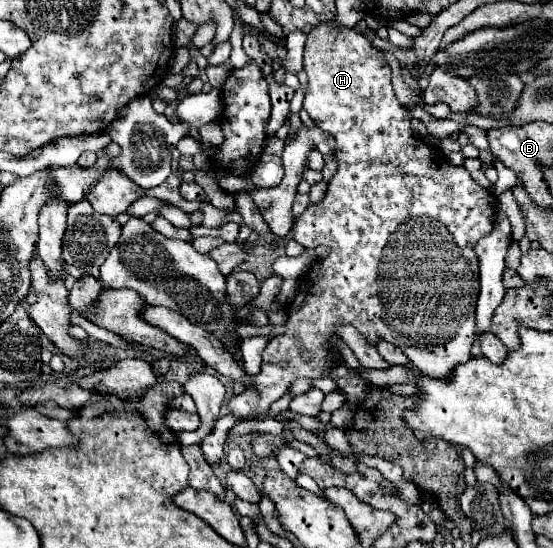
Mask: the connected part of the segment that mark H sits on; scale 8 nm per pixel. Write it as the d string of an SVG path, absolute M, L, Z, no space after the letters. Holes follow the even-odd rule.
M335 21L319 23L307 35L303 65L309 79L303 109L319 129L335 137L335 159L339 167L327 185L325 199L305 209L295 221L292 233L305 249L323 245L331 247L331 255L319 259L307 277L301 279L281 337L273 337L263 351L261 373L255 375L243 393L229 401L229 411L243 419L255 413L267 413L269 405L283 397L295 379L327 377L335 365L333 355L339 355L339 349L329 341L337 335L339 325L353 325L371 345L389 341L401 347L421 373L447 381L457 365L471 359L475 303L479 295L475 243L485 233L491 233L497 213L497 199L491 191L475 183L465 167L453 167L439 147L431 147L425 139L411 133L411 115L395 97L391 69L383 53L367 37ZM403 221L407 221L405 229L399 227Z

